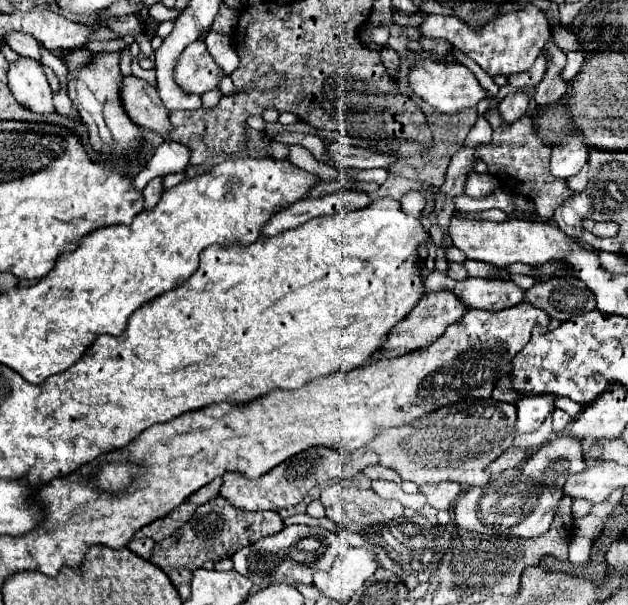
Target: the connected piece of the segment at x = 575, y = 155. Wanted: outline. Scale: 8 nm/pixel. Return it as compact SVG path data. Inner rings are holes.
M570 135L558 147L552 147L550 173L568 179L586 165L586 155L588 145L578 135Z

